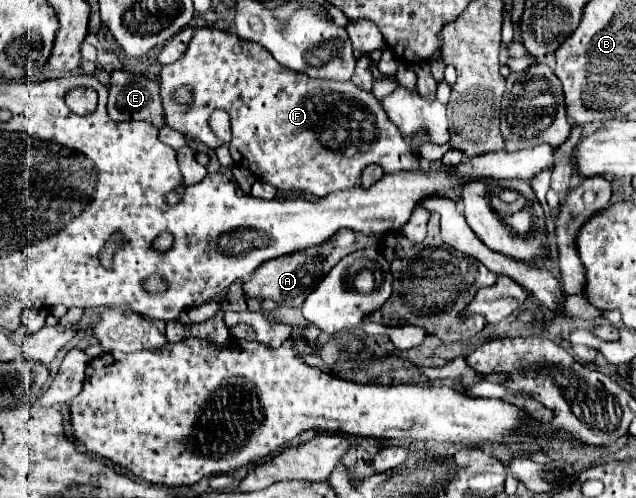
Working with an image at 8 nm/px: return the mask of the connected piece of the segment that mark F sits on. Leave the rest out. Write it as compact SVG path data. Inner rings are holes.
M195 27L187 51L175 63L161 67L161 101L165 123L171 129L189 135L213 151L221 147L221 139L209 129L207 119L213 109L225 109L231 115L233 137L229 141L229 153L235 165L249 169L259 181L271 183L277 189L301 189L315 197L325 197L331 191L357 185L361 171L371 163L383 165L385 173L419 169L417 155L409 151L409 141L399 133L389 117L385 117L385 109L381 109L381 103L373 93L359 89L351 81L317 81L305 77L305 73L285 69L263 45L241 41L233 31ZM181 85L191 85L195 89L195 101L189 111L171 99L173 89Z

